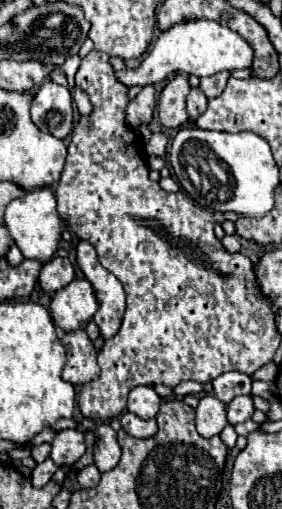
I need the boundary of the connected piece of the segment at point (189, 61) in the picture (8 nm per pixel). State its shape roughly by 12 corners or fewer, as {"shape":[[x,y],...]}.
{"shape":[[186,21],[160,33],[126,87],[172,73],[208,77],[250,69],[254,51],[216,21]]}

